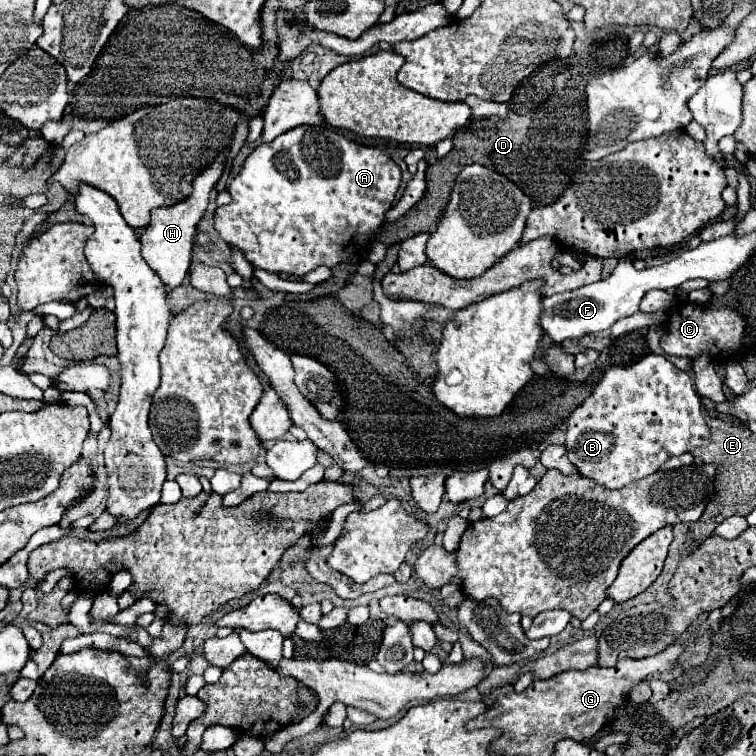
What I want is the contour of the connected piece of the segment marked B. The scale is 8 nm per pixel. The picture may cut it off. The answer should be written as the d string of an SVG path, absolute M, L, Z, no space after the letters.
M654 353L630 367L608 369L592 395L570 415L566 431L568 459L578 467L580 475L610 489L620 489L632 481L648 477L658 471L660 463L666 459L708 445L708 441L710 431L702 419L700 397L694 391L690 375L674 367L666 357Z

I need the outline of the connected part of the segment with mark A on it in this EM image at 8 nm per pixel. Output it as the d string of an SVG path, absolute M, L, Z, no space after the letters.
M302 125L282 133L272 143L260 143L252 149L244 169L228 187L232 201L216 209L214 229L220 239L236 247L252 267L276 275L292 275L302 281L306 273L320 265L336 267L348 259L366 259L372 237L384 223L400 183L400 167L380 149L358 145L324 125Z

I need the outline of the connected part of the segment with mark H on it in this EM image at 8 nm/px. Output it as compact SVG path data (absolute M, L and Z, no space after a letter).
M228 147L226 151L220 151L220 155L216 155L216 159L212 159L212 163L208 167L204 167L204 171L200 171L200 175L196 175L196 179L192 181L192 195L188 195L188 199L174 203L170 207L158 207L150 211L150 225L144 229L140 243L142 243L142 257L148 263L148 267L162 279L166 291L172 291L174 287L178 287L184 277L188 275L188 267L192 263L192 245L194 245L194 235L198 229L198 223L206 211L208 199L210 199L210 191L214 189L214 185L218 183L222 171L224 171L224 163L226 163L226 155L228 155Z

